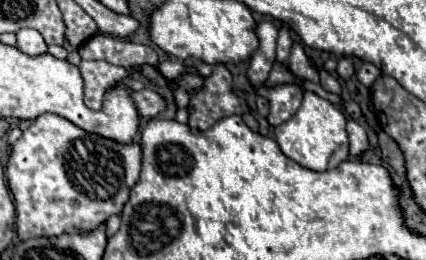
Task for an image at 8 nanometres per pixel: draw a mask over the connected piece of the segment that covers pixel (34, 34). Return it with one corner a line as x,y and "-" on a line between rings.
20,29
18,33
16,33
16,37
18,37
18,49
22,49
24,53
28,53
28,55
42,55
42,53
46,53
48,51
48,45
46,45
46,41
44,41
44,37
36,31
36,29

